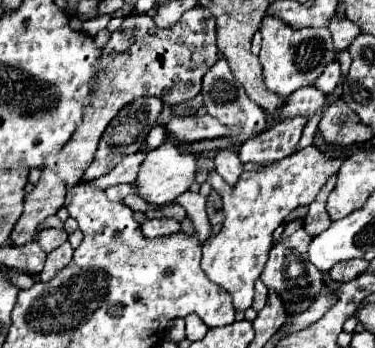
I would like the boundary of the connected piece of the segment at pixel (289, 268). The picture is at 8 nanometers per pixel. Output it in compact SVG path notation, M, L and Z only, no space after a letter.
M303 227L299 231L295 231L291 237L279 239L273 245L273 249L269 253L269 261L261 273L263 283L269 289L275 289L279 293L279 297L283 299L289 315L303 313L311 305L315 295L323 289L323 275L313 265L309 265L309 255L307 255L309 241L311 241L311 235Z

